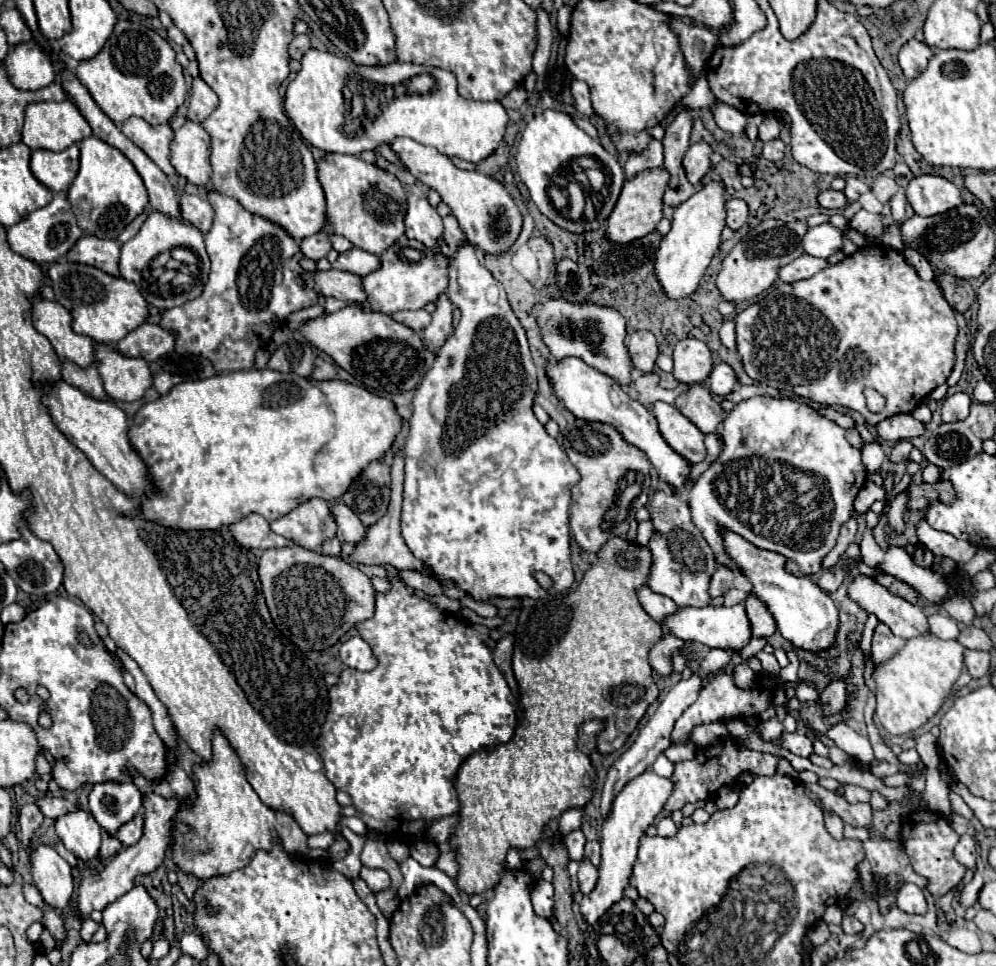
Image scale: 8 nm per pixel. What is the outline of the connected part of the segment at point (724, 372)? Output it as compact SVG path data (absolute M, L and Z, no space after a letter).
M719 363L713 367L711 375L709 375L709 389L715 393L715 395L727 395L733 391L733 385L735 385L735 373L729 365L725 363Z

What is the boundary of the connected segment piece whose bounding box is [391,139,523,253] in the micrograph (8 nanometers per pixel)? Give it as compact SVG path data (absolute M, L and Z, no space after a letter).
M397 139L391 149L399 155L401 163L407 167L409 173L413 173L421 183L441 195L443 203L447 203L451 213L457 217L461 229L465 231L465 239L471 245L481 247L481 251L485 253L503 253L513 245L521 231L523 219L513 197L499 181L489 179L477 171L457 169L451 159L439 155L439 151L435 151L433 147L419 145L411 139Z

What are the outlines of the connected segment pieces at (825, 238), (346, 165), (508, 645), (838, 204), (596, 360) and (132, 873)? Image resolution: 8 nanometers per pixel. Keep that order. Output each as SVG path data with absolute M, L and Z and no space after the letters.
M823 223L823 225L817 225L817 227L811 227L803 239L801 239L801 247L807 255L813 255L813 257L821 257L821 259L827 259L829 255L837 253L841 249L841 231L829 223Z
M327 153L321 161L317 161L317 179L325 191L327 199L327 233L329 235L341 235L349 239L355 247L381 255L391 243L395 243L405 233L405 213L407 213L407 199L405 189L399 183L399 179L371 163L365 163L359 157L351 155L339 155L339 153Z
M507 635L507 637L503 637L503 639L497 641L497 647L493 651L493 659L495 659L495 665L499 667L499 671L503 673L507 685L511 687L511 691L515 695L519 695L517 681L515 681L513 669L511 669L511 655L513 655L513 635Z
M827 189L827 191L819 193L819 205L827 207L827 209L841 209L847 205L847 197L841 191Z
M549 299L547 303L535 305L533 313L537 315L543 341L547 343L551 355L559 361L563 357L579 357L587 365L599 369L601 373L607 373L609 377L617 379L619 383L631 381L631 359L627 355L627 349L623 345L625 341L625 319L619 315L619 311L611 307L595 307L591 303L575 305L565 299Z
M147 793L143 807L145 807L143 839L139 839L139 843L119 851L115 857L105 861L103 867L99 867L95 875L89 875L81 881L79 895L75 899L75 915L79 915L81 919L87 919L91 915L91 911L95 911L95 909L103 911L107 905L111 905L115 899L119 899L123 893L127 893L133 887L137 875L147 875L163 863L165 851L167 851L171 835L173 835L175 817L179 811L179 801L177 799L163 799L159 795Z

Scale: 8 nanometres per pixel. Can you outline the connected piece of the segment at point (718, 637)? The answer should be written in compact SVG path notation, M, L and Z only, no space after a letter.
M743 603L733 605L733 607L679 607L675 613L665 617L661 621L663 629L667 629L671 635L683 639L683 641L697 641L707 647L729 647L735 651L741 651L749 639L751 639L751 629L747 623L747 615L743 611Z

